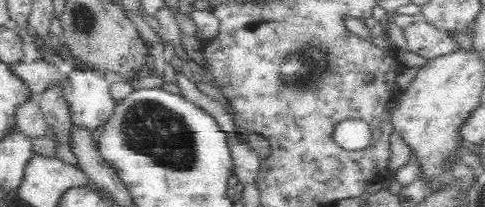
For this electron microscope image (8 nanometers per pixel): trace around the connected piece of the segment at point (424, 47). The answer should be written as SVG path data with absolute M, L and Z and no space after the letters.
M416 19L405 29L408 50L426 59L437 59L461 50L460 44L439 32L423 19Z

